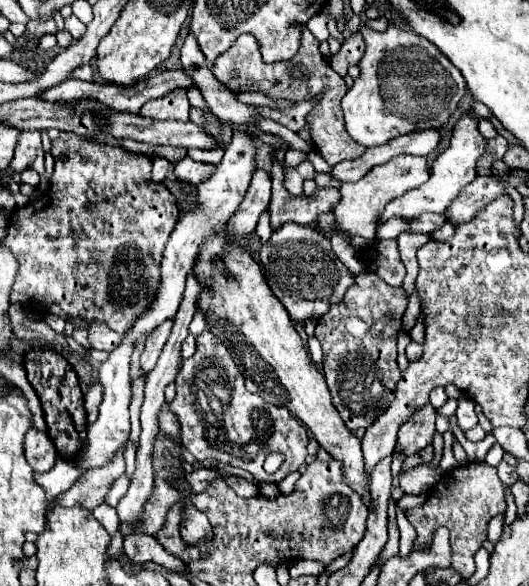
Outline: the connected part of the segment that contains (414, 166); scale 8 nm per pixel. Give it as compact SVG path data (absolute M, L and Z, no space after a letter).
M402 154L402 156L394 156L390 162L386 162L382 166L374 166L362 180L358 180L354 184L350 184L350 182L342 184L340 186L340 202L332 208L336 230L344 232L348 236L362 236L362 238L374 240L386 202L424 184L426 178L428 178L426 158Z

